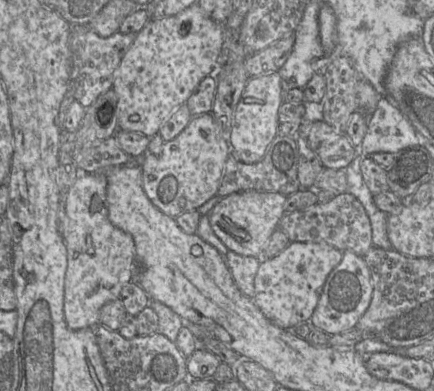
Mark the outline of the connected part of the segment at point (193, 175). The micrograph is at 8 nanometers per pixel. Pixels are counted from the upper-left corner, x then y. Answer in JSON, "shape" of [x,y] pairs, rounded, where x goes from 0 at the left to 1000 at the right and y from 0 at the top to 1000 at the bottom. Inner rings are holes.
{"shape":[[[488,289],[445,297],[429,327],[401,355],[378,363],[373,391],[355,396],[341,381],[327,432],[327,478],[376,545],[399,558],[454,537],[500,499],[532,373],[507,315]]]}

